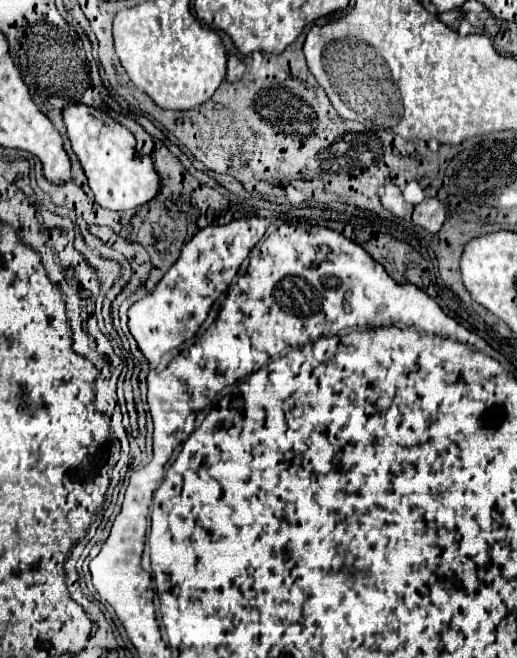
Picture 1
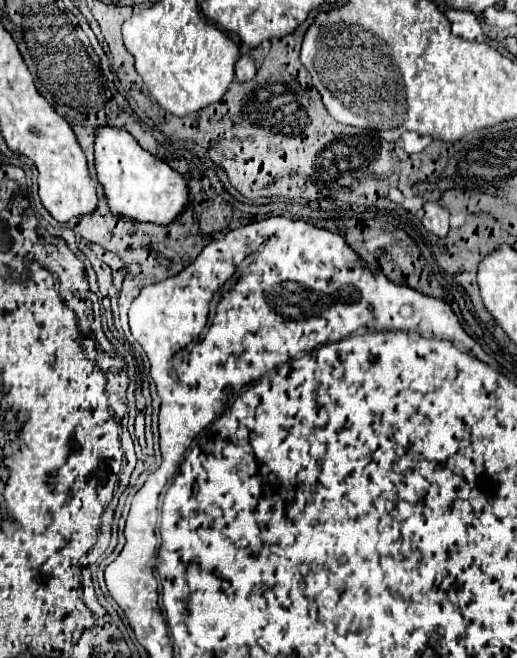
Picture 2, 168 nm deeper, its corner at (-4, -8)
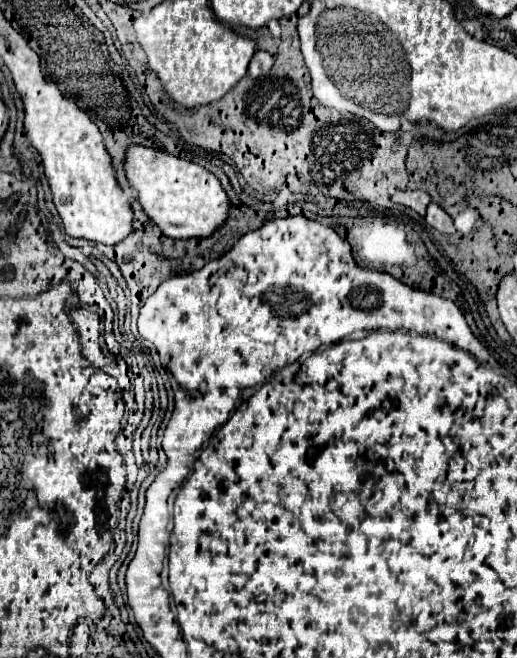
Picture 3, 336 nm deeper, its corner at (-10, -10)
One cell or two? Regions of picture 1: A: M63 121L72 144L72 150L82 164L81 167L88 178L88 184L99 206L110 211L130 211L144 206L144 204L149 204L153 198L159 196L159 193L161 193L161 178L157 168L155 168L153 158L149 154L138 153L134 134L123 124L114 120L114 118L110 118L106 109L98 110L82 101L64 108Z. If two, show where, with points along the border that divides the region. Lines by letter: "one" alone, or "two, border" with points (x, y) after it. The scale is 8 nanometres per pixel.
A: one

